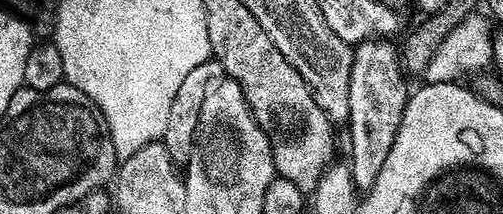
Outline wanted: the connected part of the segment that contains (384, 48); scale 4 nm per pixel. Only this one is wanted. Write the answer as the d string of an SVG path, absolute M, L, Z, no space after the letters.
M388 39L361 41L352 50L350 67L350 115L348 128L348 153L352 167L352 184L361 194L374 187L390 147L394 147L394 135L402 123L402 115L408 106L410 88L404 82L406 72L401 64L401 50Z

